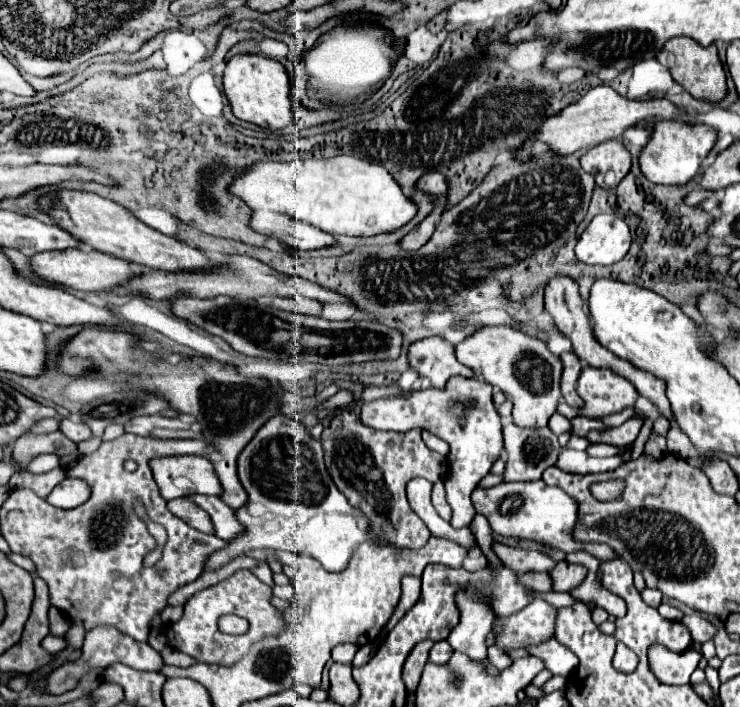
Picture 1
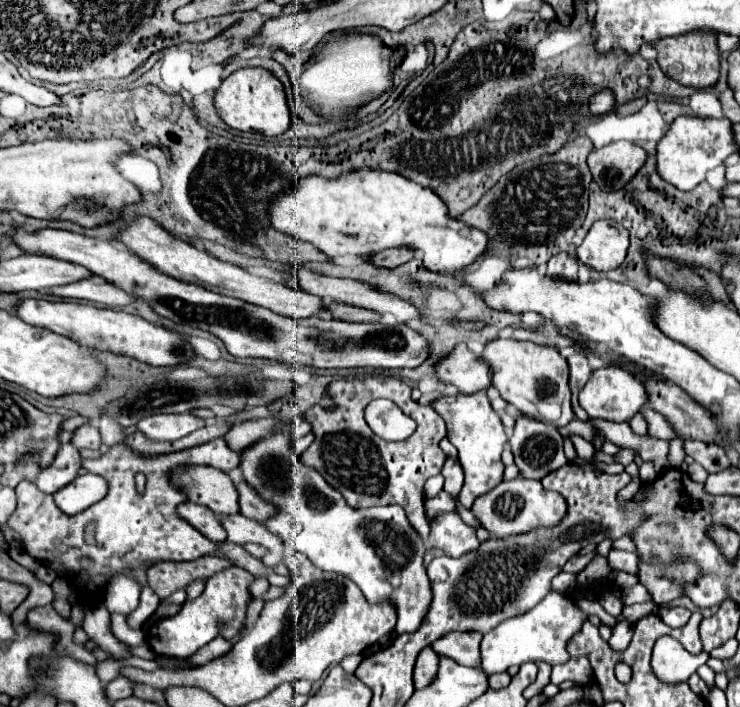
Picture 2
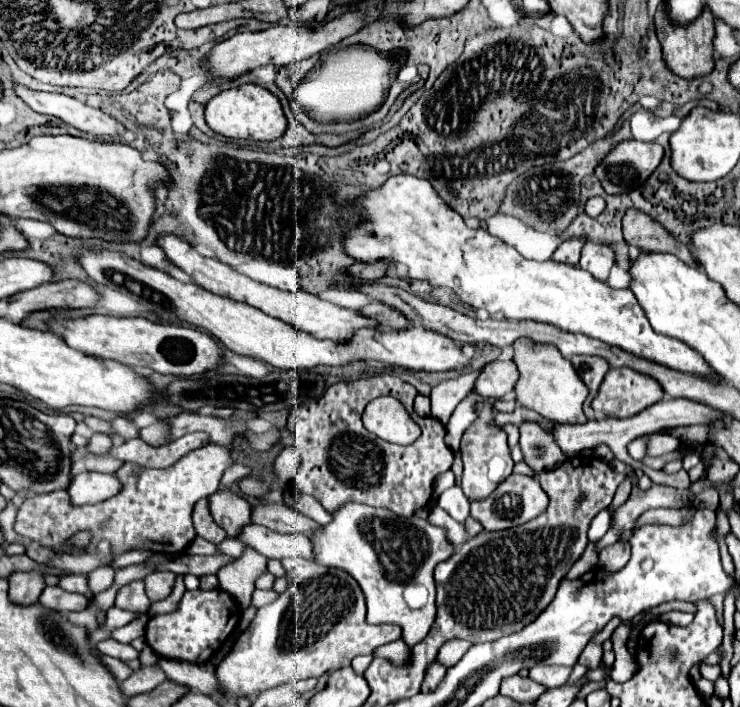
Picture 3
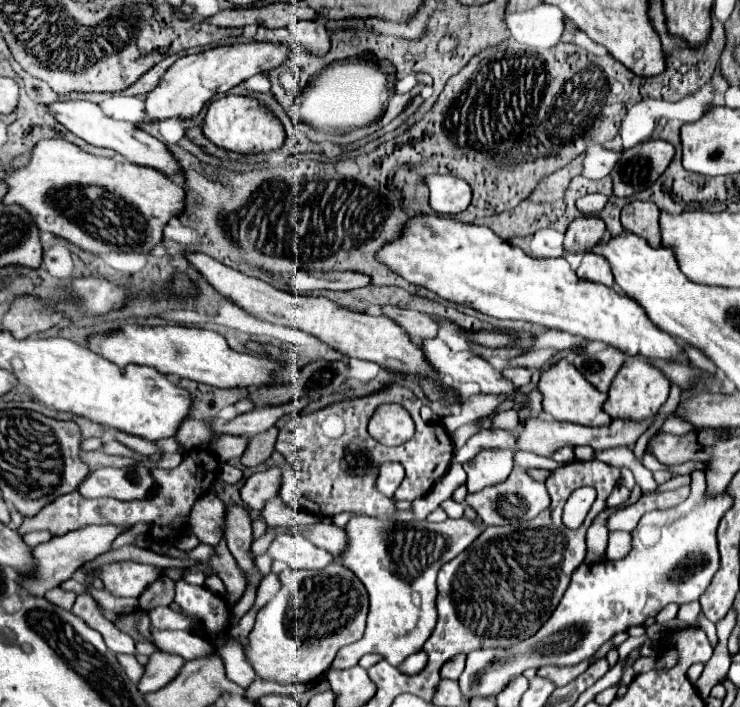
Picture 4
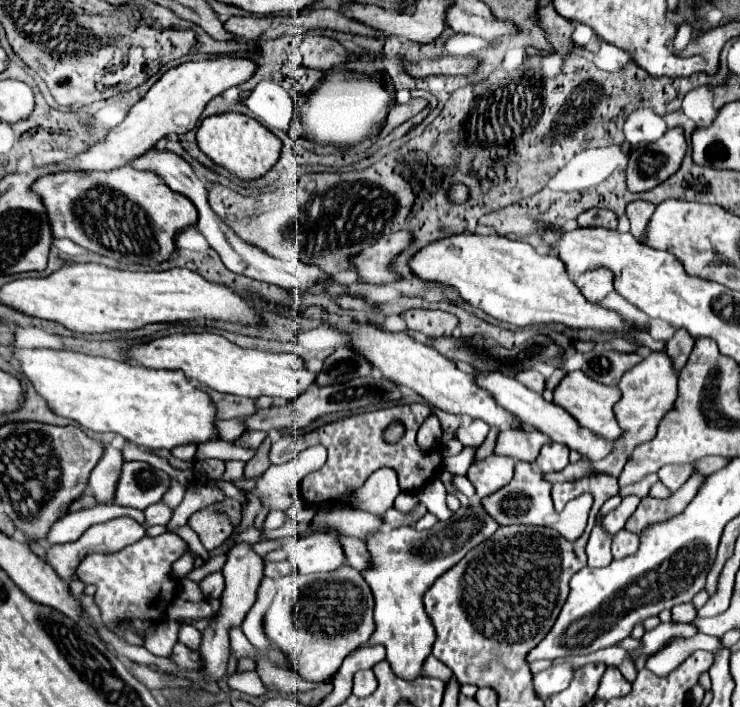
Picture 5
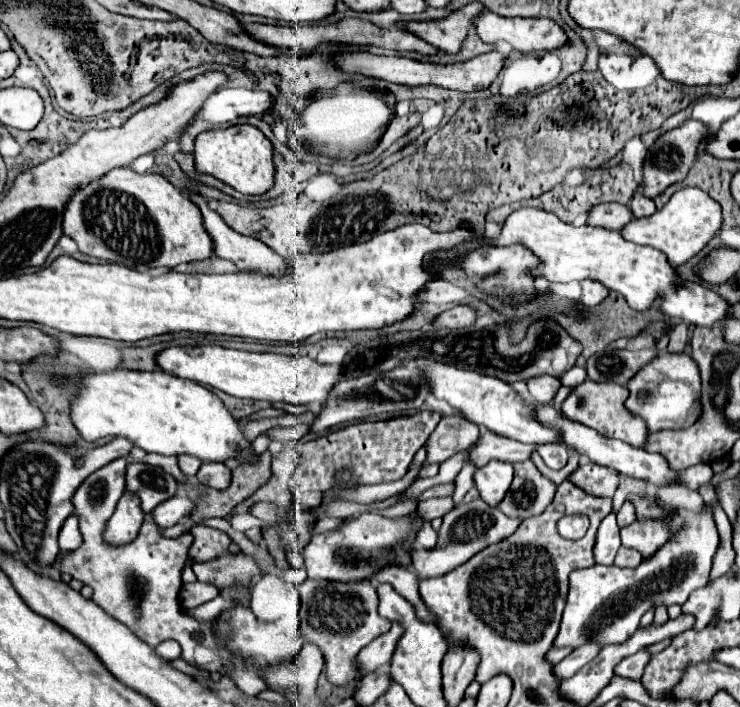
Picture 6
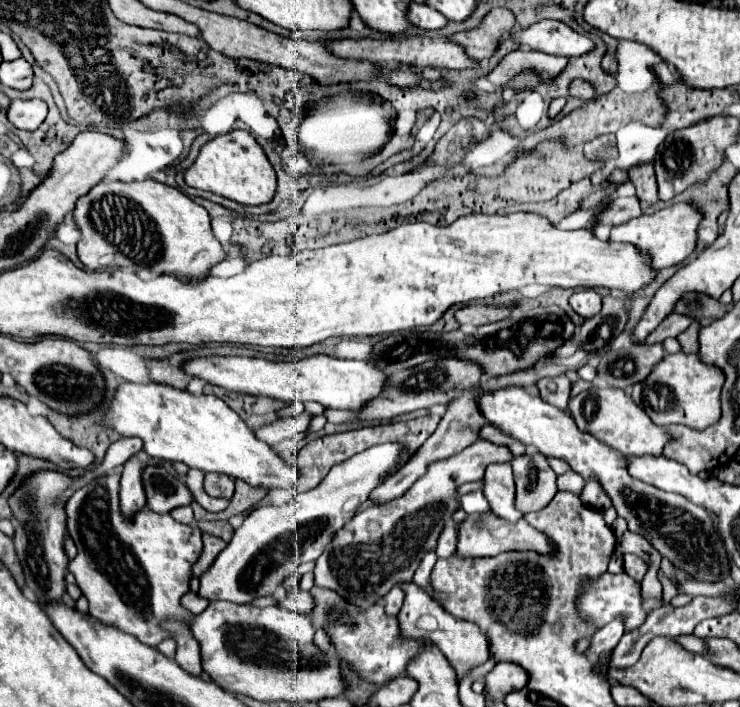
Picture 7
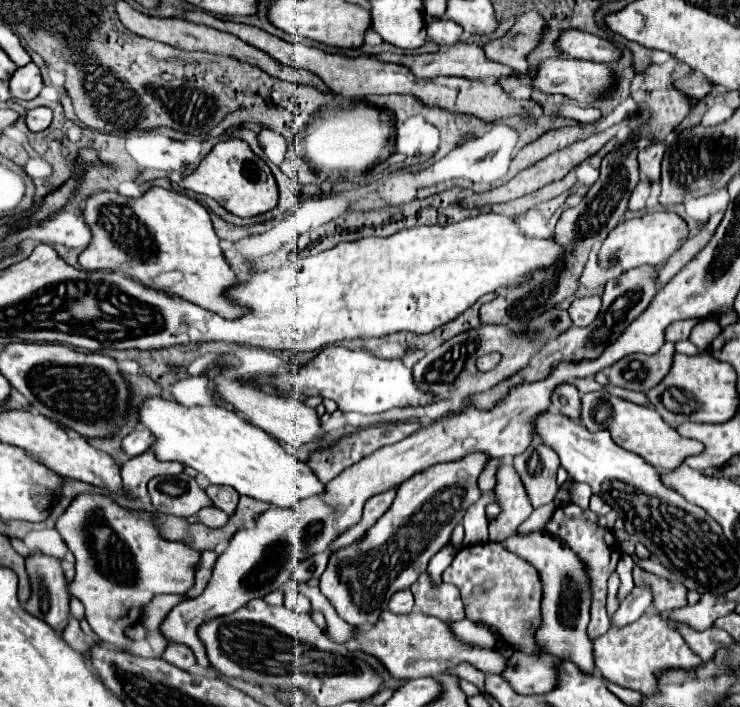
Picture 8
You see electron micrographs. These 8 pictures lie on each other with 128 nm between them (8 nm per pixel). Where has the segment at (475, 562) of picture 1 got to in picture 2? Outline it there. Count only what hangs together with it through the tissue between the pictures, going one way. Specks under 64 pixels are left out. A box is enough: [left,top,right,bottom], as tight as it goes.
[430,512,480,556]

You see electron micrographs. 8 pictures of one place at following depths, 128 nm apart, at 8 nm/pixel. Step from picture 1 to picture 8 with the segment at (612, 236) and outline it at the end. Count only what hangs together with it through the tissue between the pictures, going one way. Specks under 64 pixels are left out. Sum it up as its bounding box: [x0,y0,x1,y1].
[568,296,602,328]

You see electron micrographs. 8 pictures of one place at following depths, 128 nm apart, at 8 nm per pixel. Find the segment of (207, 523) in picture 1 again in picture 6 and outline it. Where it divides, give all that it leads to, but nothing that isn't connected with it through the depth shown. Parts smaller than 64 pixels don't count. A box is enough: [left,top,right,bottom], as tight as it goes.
[188,526,232,562]

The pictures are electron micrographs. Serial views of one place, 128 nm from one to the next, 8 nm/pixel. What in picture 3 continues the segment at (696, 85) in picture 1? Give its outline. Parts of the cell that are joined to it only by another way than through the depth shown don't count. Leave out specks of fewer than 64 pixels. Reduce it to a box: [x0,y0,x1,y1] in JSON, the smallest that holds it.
[656,2,714,78]

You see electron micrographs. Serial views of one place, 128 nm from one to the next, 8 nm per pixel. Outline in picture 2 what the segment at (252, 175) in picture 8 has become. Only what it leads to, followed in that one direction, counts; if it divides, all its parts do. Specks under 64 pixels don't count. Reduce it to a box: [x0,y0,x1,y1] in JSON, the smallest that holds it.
[214,68,290,136]

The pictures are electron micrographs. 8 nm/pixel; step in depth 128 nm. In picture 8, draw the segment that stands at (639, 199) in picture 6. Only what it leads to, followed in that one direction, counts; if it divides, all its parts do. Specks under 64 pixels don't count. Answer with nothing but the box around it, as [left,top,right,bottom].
[638,142,666,182]

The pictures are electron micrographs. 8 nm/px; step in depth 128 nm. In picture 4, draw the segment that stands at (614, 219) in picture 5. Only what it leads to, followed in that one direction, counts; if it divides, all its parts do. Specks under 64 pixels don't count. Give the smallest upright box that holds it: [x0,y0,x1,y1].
[564,216,606,254]

